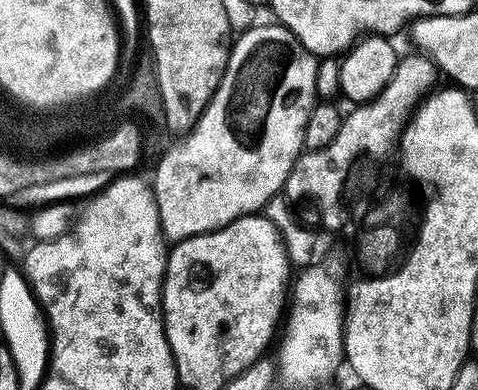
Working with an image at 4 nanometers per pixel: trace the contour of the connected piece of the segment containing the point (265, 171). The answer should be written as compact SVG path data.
M254 24L240 35L241 38L232 43L229 51L229 63L223 72L223 80L219 84L217 91L213 93L213 99L207 104L207 108L201 113L199 119L188 131L189 134L182 142L177 142L161 159L157 162L157 171L151 177L153 195L159 208L159 220L161 221L161 231L170 243L176 244L184 238L190 238L196 234L206 234L212 230L223 228L235 220L245 218L249 214L257 214L264 211L264 208L272 197L280 195L285 188L285 181L291 172L291 168L296 164L299 155L302 153L305 144L305 129L307 128L307 116L311 116L311 108L317 105L319 95L316 88L318 55L313 54L292 34L286 26L272 24L273 26L260 26Z

